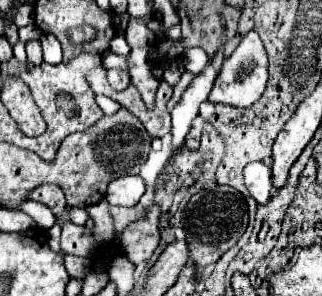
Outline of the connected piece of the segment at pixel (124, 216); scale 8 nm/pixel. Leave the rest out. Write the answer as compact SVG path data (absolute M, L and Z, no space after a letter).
M148 189L136 207L130 207L130 209L128 207L110 207L112 217L114 217L114 225L116 225L116 235L120 235L128 223L144 217L144 209L148 205L152 205L152 197L154 197L154 193L152 193L152 189Z

